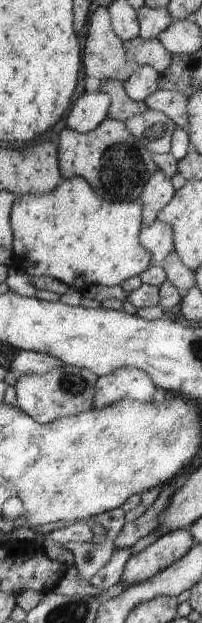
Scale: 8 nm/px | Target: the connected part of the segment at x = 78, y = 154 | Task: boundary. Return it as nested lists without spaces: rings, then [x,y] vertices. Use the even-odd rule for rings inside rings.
[[[110,117],[94,131],[80,133],[65,128],[60,132],[59,156],[63,179],[83,177],[103,200],[111,202],[137,201],[143,194],[143,187],[159,170],[155,164],[155,154],[139,144],[127,129],[124,121]]]

